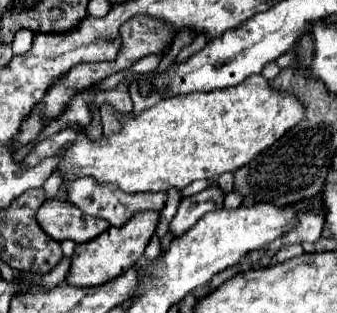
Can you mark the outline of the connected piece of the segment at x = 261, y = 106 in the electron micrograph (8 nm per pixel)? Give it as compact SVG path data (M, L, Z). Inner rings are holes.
M259 73L251 75L243 83L235 87L227 87L227 91L211 91L207 95L177 95L171 99L159 101L155 107L145 109L139 117L125 117L123 129L111 137L103 137L99 141L91 141L85 133L75 133L71 129L63 129L57 135L51 135L39 141L31 153L25 157L27 165L37 165L41 159L55 155L63 145L71 143L71 147L63 153L59 161L59 169L63 171L63 179L77 179L91 175L99 183L113 183L127 193L137 191L169 191L171 187L183 189L195 179L217 179L227 171L237 171L247 165L255 155L271 147L283 133L287 133L295 123L303 119L303 103L295 99L295 95L287 91L275 91L271 83Z

